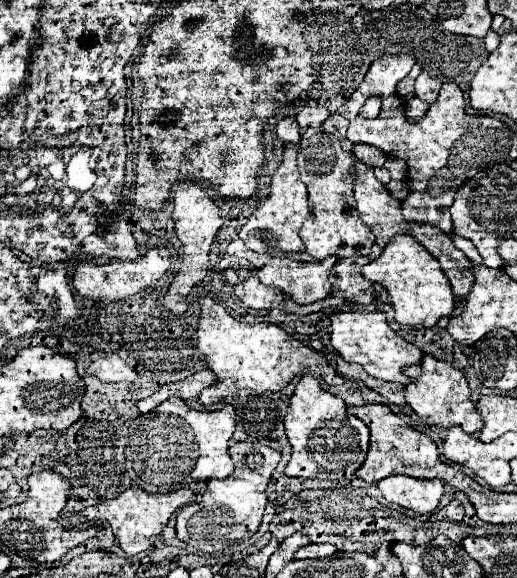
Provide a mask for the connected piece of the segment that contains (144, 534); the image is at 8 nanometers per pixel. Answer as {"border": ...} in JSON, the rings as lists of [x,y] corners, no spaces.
{"border":[[[131,486],[113,500],[97,502],[93,506],[91,516],[107,520],[111,524],[111,530],[113,530],[115,538],[119,540],[121,550],[127,556],[135,556],[139,552],[145,552],[155,542],[155,538],[163,532],[163,528],[167,526],[171,514],[177,508],[181,508],[181,506],[193,502],[193,500],[195,500],[195,494],[191,490],[187,490],[187,488],[175,490],[175,492],[165,492],[165,494],[149,494],[149,492],[141,490],[139,486]]]}

